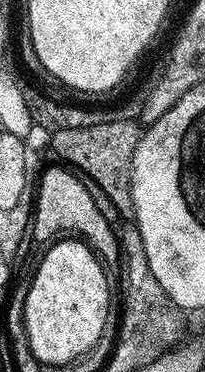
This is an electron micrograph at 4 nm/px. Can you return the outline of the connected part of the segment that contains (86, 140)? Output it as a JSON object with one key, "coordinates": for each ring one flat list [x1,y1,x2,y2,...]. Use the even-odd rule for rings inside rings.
{"coordinates":[[134,119,89,125,85,129,60,127,52,134,49,147,64,159,60,160,68,168,74,169,83,179,95,181,102,192,128,191,131,188,131,162,140,134,140,124]]}

